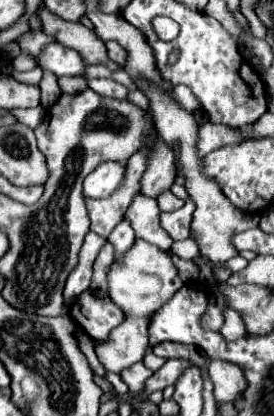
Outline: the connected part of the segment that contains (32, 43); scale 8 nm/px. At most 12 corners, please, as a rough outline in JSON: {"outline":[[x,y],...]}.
{"outline":[[32,29],[16,39],[20,51],[40,53],[54,39]]}

